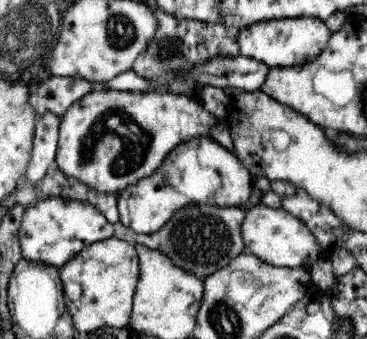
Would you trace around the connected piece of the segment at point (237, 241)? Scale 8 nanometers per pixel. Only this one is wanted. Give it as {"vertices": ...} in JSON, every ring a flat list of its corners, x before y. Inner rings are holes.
{"vertices":[[205,203,183,205,180,211,155,233,136,234,136,244,141,244,167,256,177,267,200,279,225,267,231,259,246,252,241,238,241,223,245,217,245,207,219,207]]}

